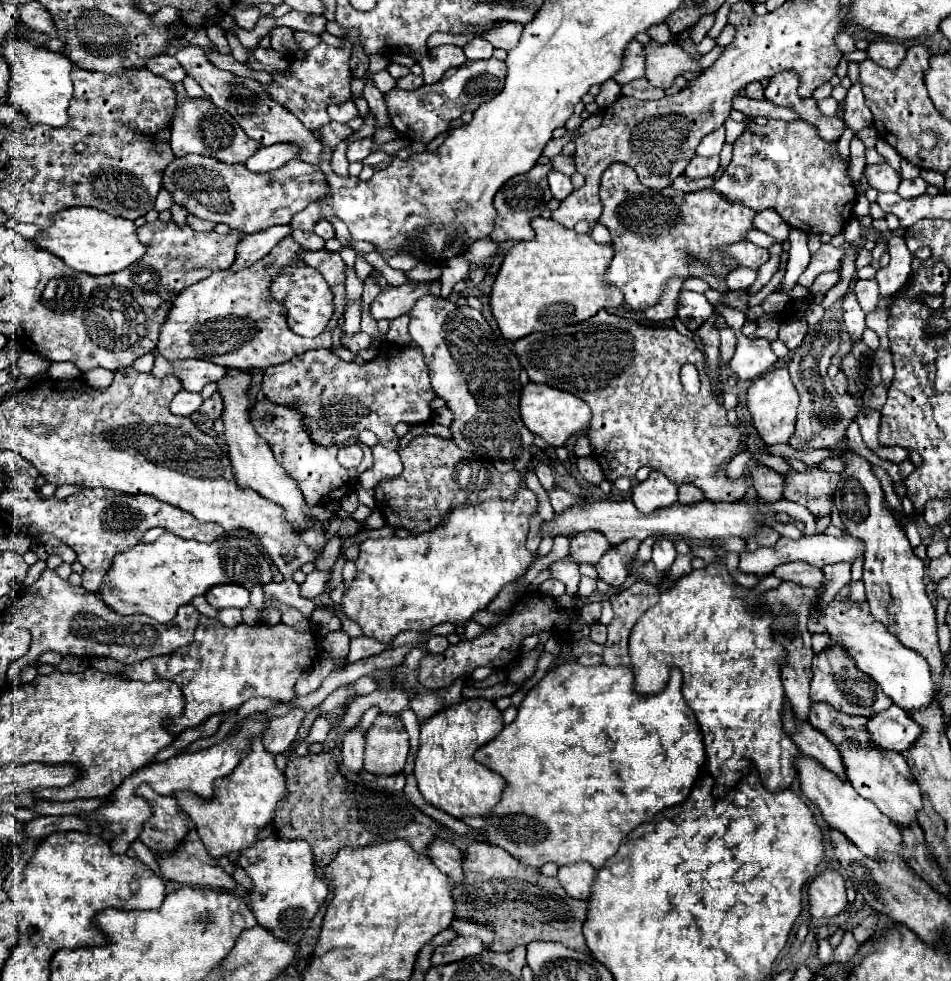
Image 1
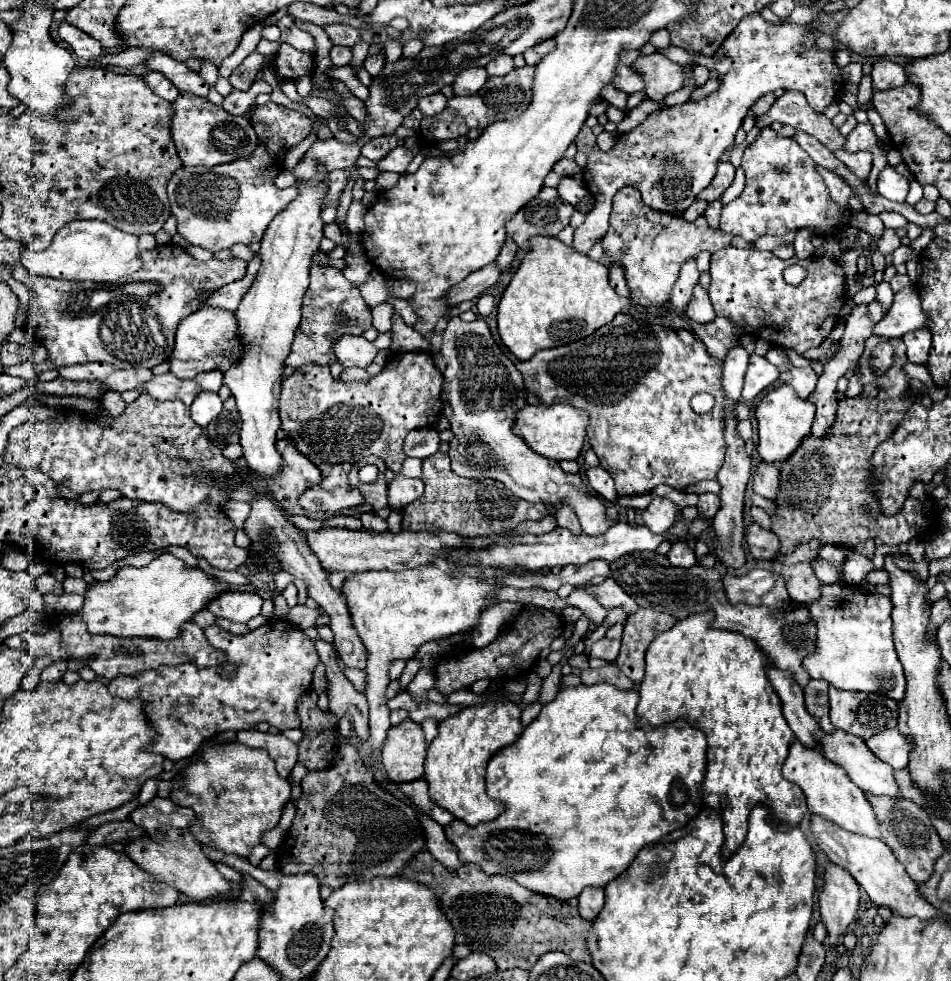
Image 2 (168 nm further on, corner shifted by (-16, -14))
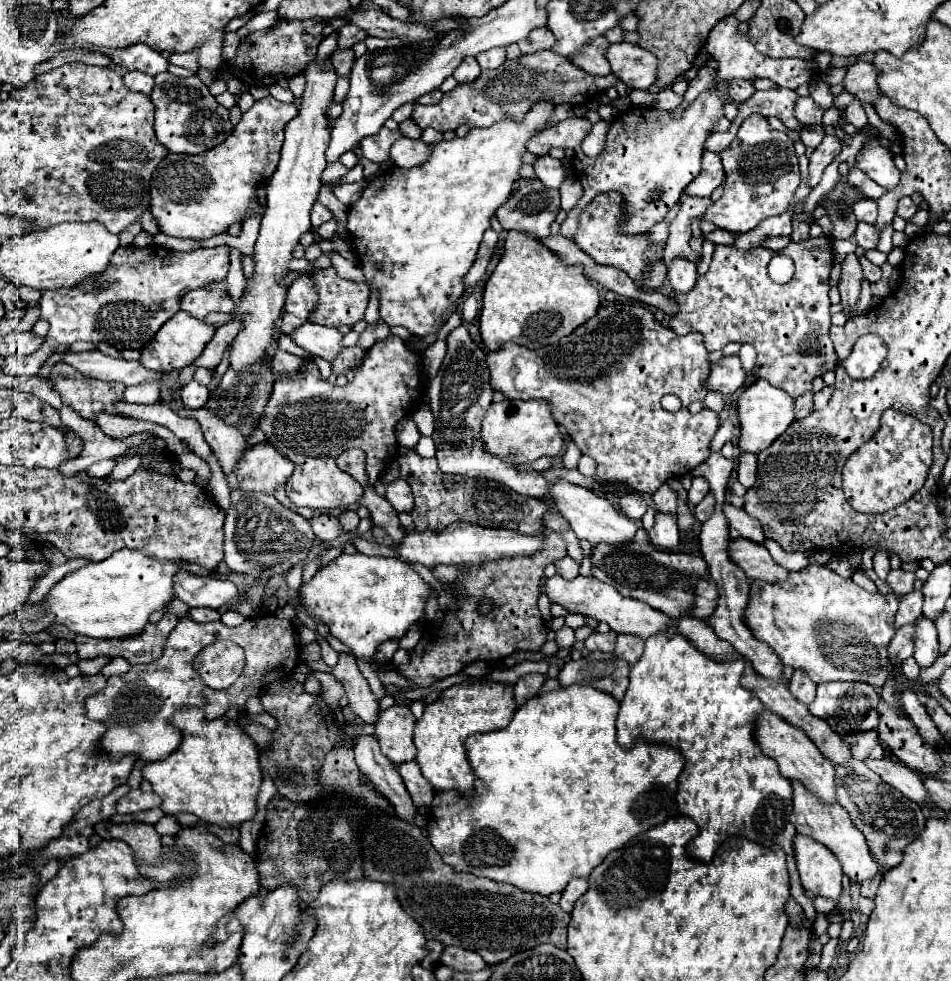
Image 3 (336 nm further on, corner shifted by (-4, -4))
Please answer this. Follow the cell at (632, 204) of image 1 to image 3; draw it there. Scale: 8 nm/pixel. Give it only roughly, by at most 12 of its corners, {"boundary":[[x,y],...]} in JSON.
{"boundary":[[620,192],[598,194],[574,242],[636,284],[652,262],[648,234],[624,234]]}

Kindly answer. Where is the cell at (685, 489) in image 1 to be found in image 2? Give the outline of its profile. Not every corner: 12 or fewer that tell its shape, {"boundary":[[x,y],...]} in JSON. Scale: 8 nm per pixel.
{"boundary":[[700,494],[698,512],[712,520],[720,508],[716,494]]}

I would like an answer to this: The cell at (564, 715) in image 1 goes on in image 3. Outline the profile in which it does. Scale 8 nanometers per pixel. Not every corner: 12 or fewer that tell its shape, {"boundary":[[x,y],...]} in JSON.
{"boundary":[[588,684],[466,742],[458,872],[550,896],[678,814],[684,756]]}

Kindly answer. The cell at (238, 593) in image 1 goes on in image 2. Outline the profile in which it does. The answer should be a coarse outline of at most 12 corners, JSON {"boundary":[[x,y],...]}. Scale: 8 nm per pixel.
{"boundary":[[222,592],[206,608],[218,618],[248,622],[260,614],[258,594]]}

